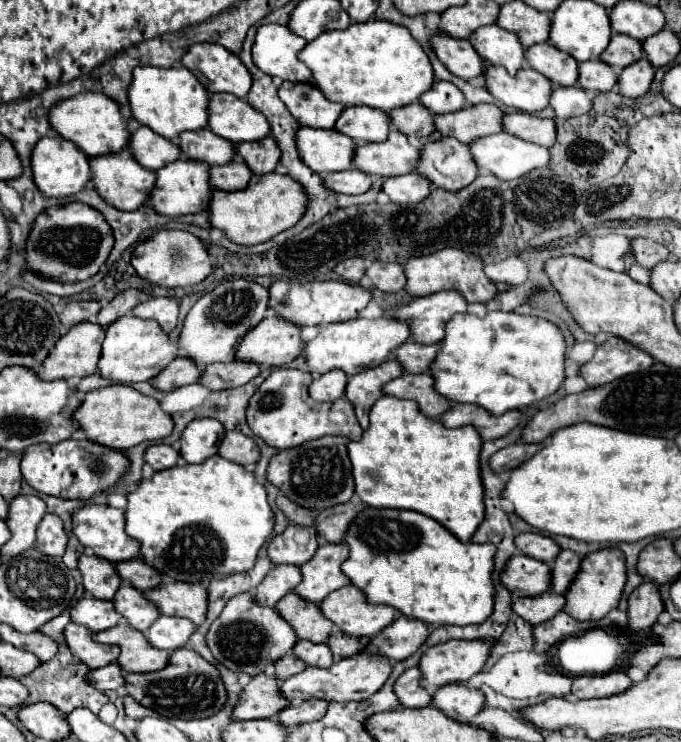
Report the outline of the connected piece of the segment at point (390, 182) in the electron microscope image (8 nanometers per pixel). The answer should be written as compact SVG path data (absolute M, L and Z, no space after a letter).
M407 173L401 177L389 177L383 183L383 193L399 205L419 203L429 195L429 181L417 173Z

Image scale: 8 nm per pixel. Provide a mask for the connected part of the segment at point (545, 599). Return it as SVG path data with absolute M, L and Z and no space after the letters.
M547 591L539 597L525 597L513 601L513 611L531 625L553 619L553 615L557 615L563 607L565 607L565 597L557 595L555 591Z

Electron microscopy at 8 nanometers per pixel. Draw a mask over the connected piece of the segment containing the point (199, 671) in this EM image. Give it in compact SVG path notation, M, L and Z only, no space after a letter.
M177 649L169 659L165 671L153 673L129 673L125 675L127 693L141 705L157 711L167 719L205 719L221 711L227 701L227 689L221 679L221 673L215 665L205 661L193 649Z

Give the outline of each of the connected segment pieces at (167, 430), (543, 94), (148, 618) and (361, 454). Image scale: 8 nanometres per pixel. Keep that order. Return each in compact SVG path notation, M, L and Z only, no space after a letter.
M119 383L87 393L73 417L81 423L81 429L87 433L87 439L107 447L115 447L119 451L125 451L143 441L161 441L173 431L173 417L161 409L157 399Z
M489 65L483 79L487 91L507 107L523 113L537 113L549 105L549 95L553 89L551 81L529 67L521 67L515 75L509 75L503 67Z
M129 585L119 587L119 591L115 593L115 599L113 599L113 605L129 621L129 625L133 629L139 629L143 633L147 633L147 629L159 617L157 607L153 607L153 603L149 603L149 599L145 599L143 591L137 591L135 587L129 587Z
M383 397L369 413L371 425L361 441L349 443L355 493L369 507L411 509L443 523L457 539L471 541L473 531L485 519L481 503L481 439L473 427L441 427L417 411L417 403L397 397Z

